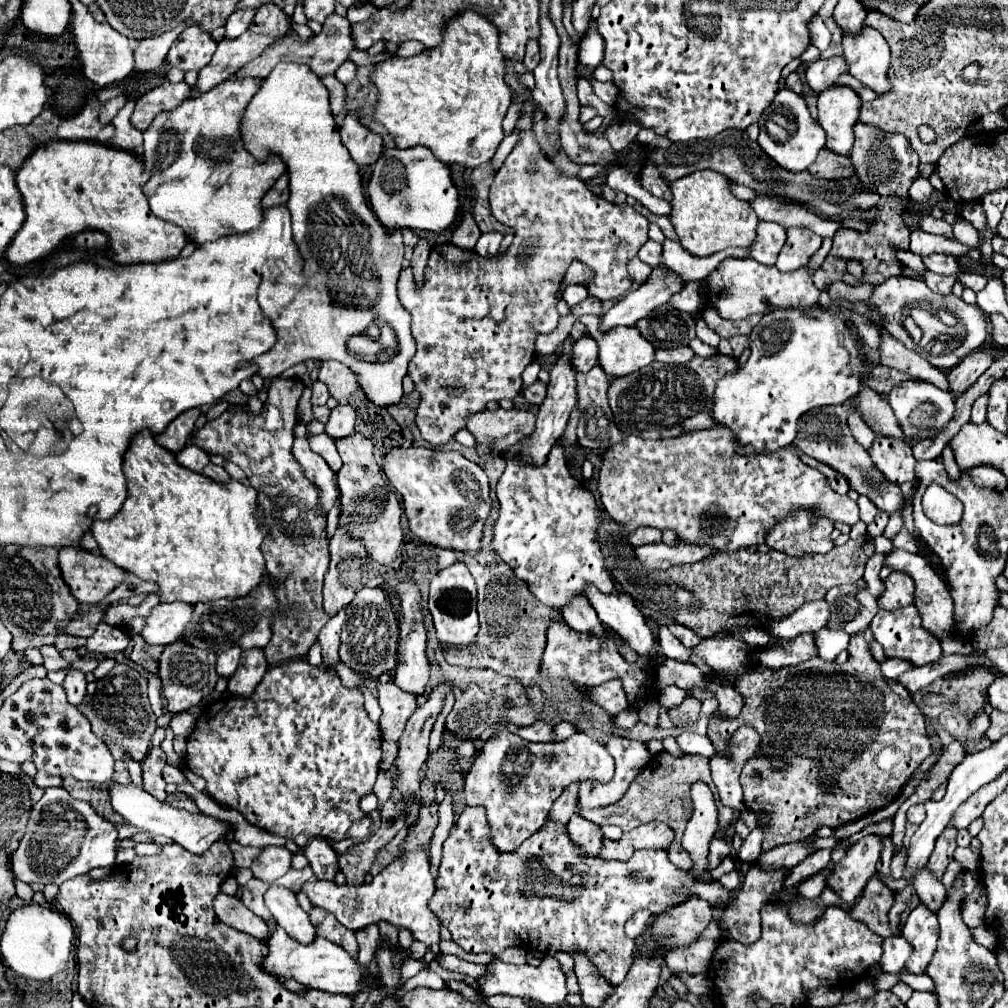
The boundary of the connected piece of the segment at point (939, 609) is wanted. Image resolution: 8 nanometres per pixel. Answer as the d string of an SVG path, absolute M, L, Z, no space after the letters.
M892 548L888 554L884 554L884 564L894 568L894 570L906 570L914 578L914 582L916 582L914 602L918 602L926 630L932 630L932 634L938 638L948 638L950 634L954 634L954 602L952 602L952 596L950 596L946 584L938 578L938 574L932 572L930 564L920 554L908 554L908 552L898 550L898 548Z

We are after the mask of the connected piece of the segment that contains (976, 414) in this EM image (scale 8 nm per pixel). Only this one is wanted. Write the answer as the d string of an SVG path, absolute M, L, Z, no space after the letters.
M984 394L984 396L978 396L978 400L974 402L974 406L972 406L972 422L976 422L976 424L980 424L980 422L984 422L986 420L986 410L988 410L988 394Z

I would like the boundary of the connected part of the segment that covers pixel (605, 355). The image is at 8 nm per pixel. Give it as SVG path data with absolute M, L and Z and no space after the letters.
M580 316L580 322L588 326L588 332L598 342L598 364L606 374L626 376L650 362L654 362L654 348L634 328L612 328L612 332L600 332L600 316Z

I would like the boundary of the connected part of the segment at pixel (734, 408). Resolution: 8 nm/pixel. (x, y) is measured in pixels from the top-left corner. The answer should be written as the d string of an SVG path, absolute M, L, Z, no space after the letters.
M836 298L834 304L836 304L836 310L822 308L818 304L814 304L806 310L776 310L772 314L766 314L758 322L758 326L754 326L754 330L750 334L750 358L748 358L748 362L744 366L738 366L736 374L730 374L730 376L724 376L722 380L718 380L716 390L714 390L716 394L714 394L712 418L720 426L728 426L738 436L740 444L752 444L756 448L756 452L776 452L782 446L792 444L794 438L796 438L796 420L806 410L812 410L812 408L818 408L818 406L830 406L830 404L844 404L846 400L854 398L860 392L862 384L864 384L864 376L868 376L868 372L880 364L880 330L884 330L884 324L882 324L884 318L880 316L880 320L874 320L876 308L872 308L872 312L868 312L868 316L860 316L860 314L852 312L852 304L856 304L856 302L850 302L850 300L844 300L844 298Z

